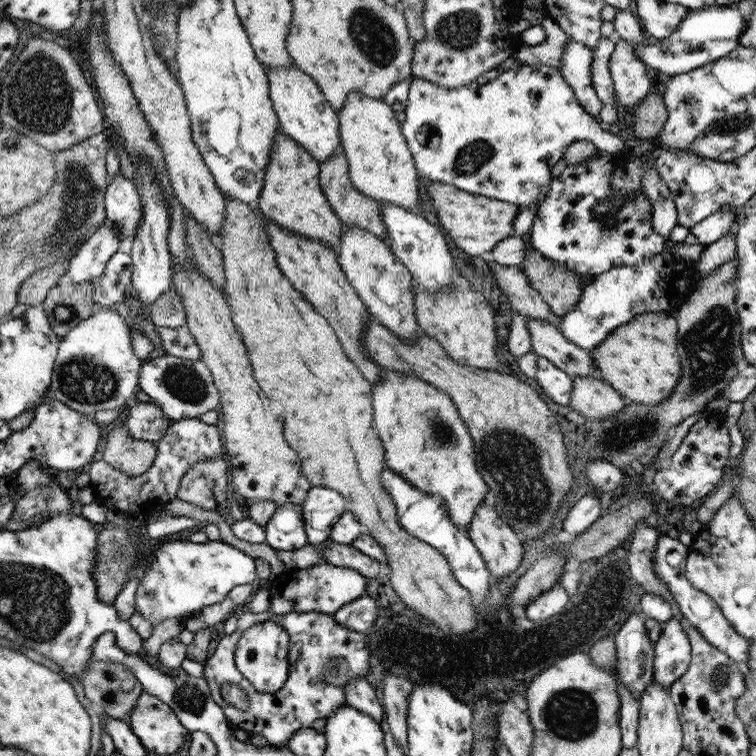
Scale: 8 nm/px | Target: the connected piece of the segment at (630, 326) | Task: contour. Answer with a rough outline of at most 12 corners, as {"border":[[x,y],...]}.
{"border":[[640,314],[591,351],[600,379],[656,406],[682,373],[677,320]]}

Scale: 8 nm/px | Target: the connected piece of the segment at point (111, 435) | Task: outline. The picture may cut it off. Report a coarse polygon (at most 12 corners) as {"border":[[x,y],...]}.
{"border":[[106,427],[102,458],[128,476],[146,473],[157,443]]}

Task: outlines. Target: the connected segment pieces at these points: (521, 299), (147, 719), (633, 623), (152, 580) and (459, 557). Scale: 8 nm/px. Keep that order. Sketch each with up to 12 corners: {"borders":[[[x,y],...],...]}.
{"borders":[[[485,261],[515,314],[546,320],[561,317],[528,282],[520,267]],[[145,691],[127,721],[146,750],[175,754],[191,733]],[[642,614],[615,636],[620,678],[638,701],[653,682],[654,644]],[[224,541],[159,543],[135,594],[152,626],[187,619],[255,560]],[[380,475],[408,534],[438,550],[459,584],[488,596],[492,576],[441,497]]]}

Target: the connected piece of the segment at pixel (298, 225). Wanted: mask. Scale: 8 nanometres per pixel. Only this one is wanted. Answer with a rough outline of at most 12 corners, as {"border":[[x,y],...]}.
{"border":[[281,129],[260,211],[337,252],[343,224],[319,164]]}

